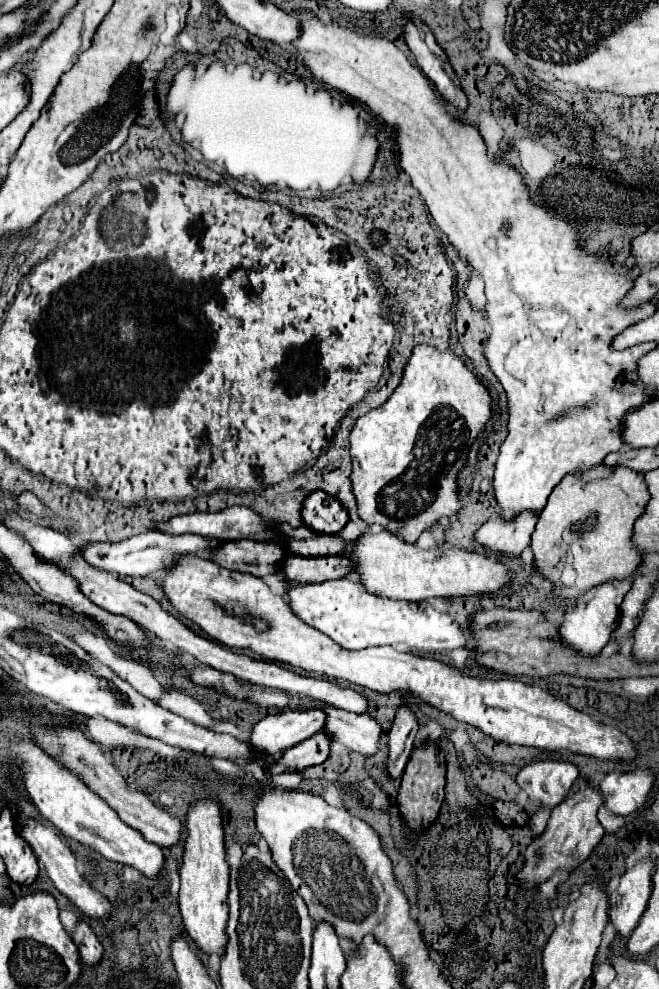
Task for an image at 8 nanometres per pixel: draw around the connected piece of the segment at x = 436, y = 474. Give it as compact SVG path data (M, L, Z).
M416 345L408 359L402 381L388 401L360 417L350 433L352 455L352 493L358 505L358 517L368 525L382 525L402 541L414 543L418 535L442 517L454 515L462 501L458 499L456 475L466 461L470 443L480 435L490 419L490 395L486 387L466 369L458 355L430 345Z

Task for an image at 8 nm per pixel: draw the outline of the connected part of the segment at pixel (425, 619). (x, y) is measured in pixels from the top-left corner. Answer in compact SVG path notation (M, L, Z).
M350 577L322 581L320 585L292 585L286 589L286 601L306 625L332 637L346 649L364 649L370 645L392 645L404 651L444 651L458 649L466 643L466 631L448 615L432 609L426 603L406 603L376 597Z

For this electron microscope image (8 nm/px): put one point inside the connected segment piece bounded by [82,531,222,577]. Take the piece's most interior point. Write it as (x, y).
(146, 553)

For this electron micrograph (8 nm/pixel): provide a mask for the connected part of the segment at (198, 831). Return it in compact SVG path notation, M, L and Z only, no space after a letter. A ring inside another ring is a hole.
M200 801L196 803L186 817L186 847L184 863L180 869L180 913L188 937L206 953L206 955L224 955L226 949L226 925L228 925L228 863L224 851L224 831L222 815L218 803Z

